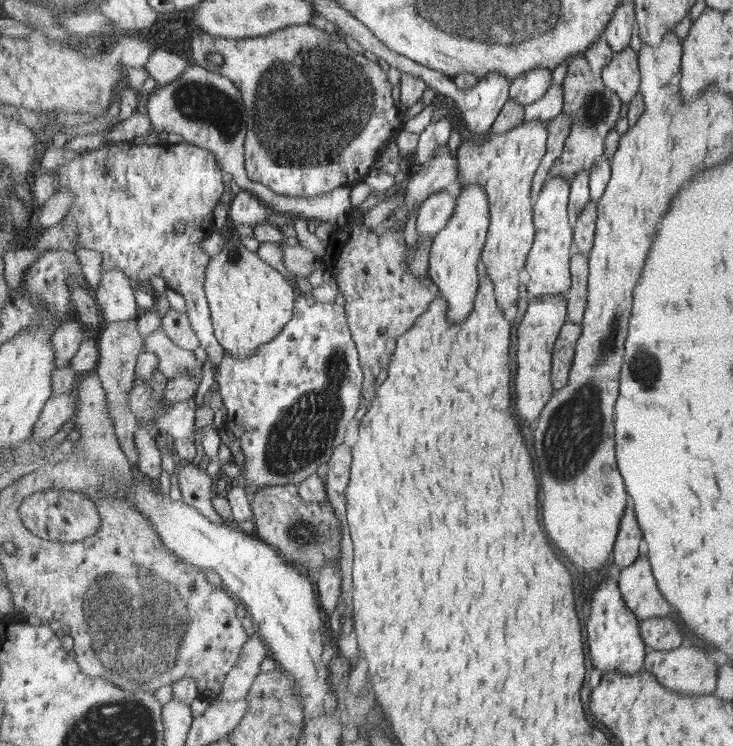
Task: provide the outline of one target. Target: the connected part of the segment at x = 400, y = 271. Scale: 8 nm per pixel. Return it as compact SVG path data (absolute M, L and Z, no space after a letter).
M352 212L352 218L351 221L347 224L345 224L345 226L341 226L341 228L334 228L333 230L333 234L331 235L330 238L330 254L328 255L328 258L326 259L326 269L331 273L331 276L334 277L334 280L336 281L339 291L342 294L342 296L345 298L346 302L345 302L345 308L346 308L346 313L347 313L347 320L349 320L349 324L352 330L352 334L354 336L354 341L356 342L356 347L358 348L358 352L360 354L360 364L362 365L363 368L363 372L364 372L364 385L363 385L363 397L368 401L367 405L370 406L371 400L373 400L375 398L375 396L377 396L377 378L379 378L379 376L381 376L381 372L383 372L383 370L387 370L387 368L389 368L389 362L391 362L391 356L393 356L393 352L395 352L395 346L397 346L397 338L399 338L399 336L401 336L401 334L405 334L405 332L407 332L407 330L411 330L411 328L413 328L413 326L415 326L415 323L417 322L417 318L419 318L419 316L421 316L421 314L425 314L425 312L427 312L427 310L429 310L429 306L431 306L431 302L433 302L433 300L435 300L435 298L439 298L441 296L441 292L440 292L440 287L439 286L435 286L433 284L433 281L431 282L432 277L428 275L425 275L425 277L419 277L419 275L415 275L415 273L413 273L413 271L409 271L409 263L407 263L407 252L409 252L409 248L407 247L407 244L404 242L403 239L403 231L404 231L404 226L405 224L403 224L403 230L395 230L395 228L393 228L393 230L384 230L383 233L378 232L377 230L372 230L371 228L367 228L367 226L365 226L365 224L363 224L363 212Z

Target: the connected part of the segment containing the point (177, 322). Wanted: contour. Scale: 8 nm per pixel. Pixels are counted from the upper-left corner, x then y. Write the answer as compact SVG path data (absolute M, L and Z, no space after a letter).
M169 309L163 316L162 327L166 330L169 338L181 348L193 351L202 346L187 312Z

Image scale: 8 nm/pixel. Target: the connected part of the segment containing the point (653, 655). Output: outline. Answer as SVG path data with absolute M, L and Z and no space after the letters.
M683 644L674 650L661 652L650 650L647 652L644 669L657 676L658 682L679 694L693 694L693 696L707 696L715 689L717 679L717 666L711 656L707 656L707 648Z

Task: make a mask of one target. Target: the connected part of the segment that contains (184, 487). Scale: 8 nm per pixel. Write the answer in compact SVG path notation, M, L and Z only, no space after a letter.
M191 461L184 465L179 470L179 486L185 502L191 504L193 508L197 508L199 512L203 512L213 524L228 522L211 504L215 480L207 474L206 470L201 470L198 465L195 466Z

